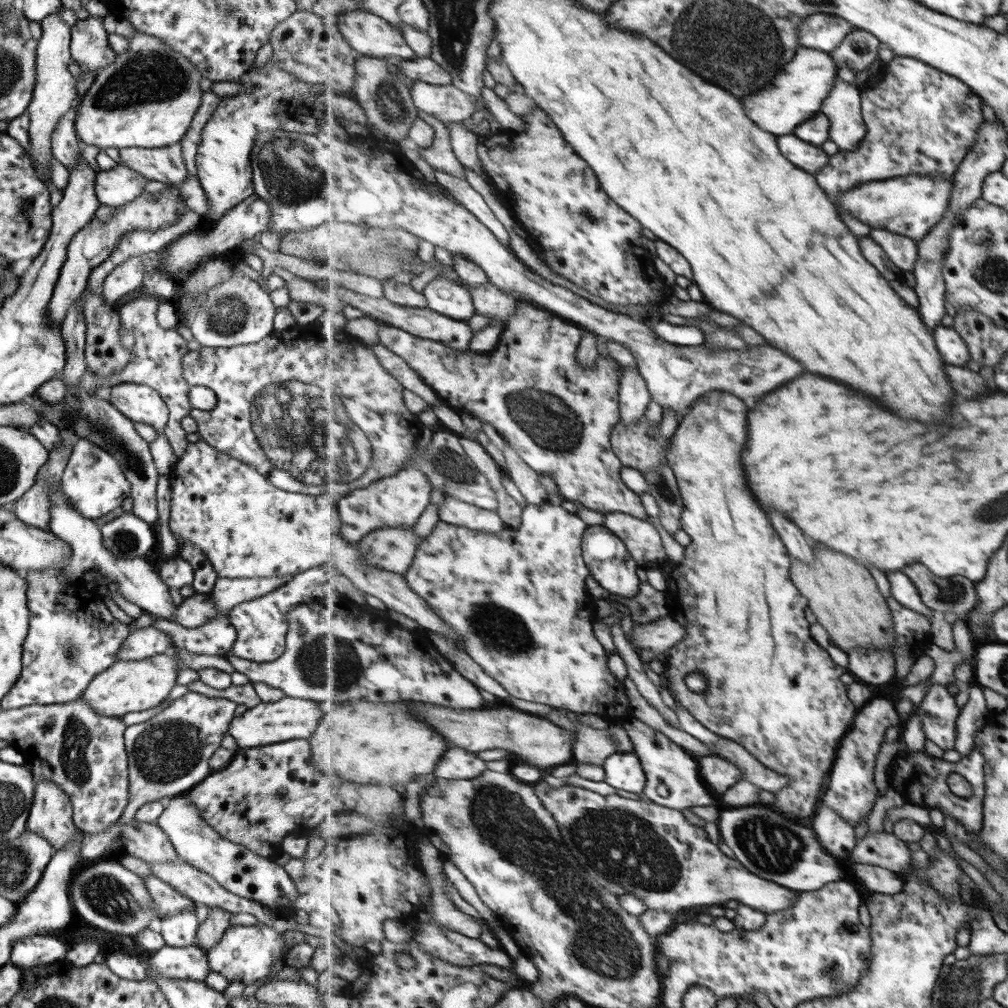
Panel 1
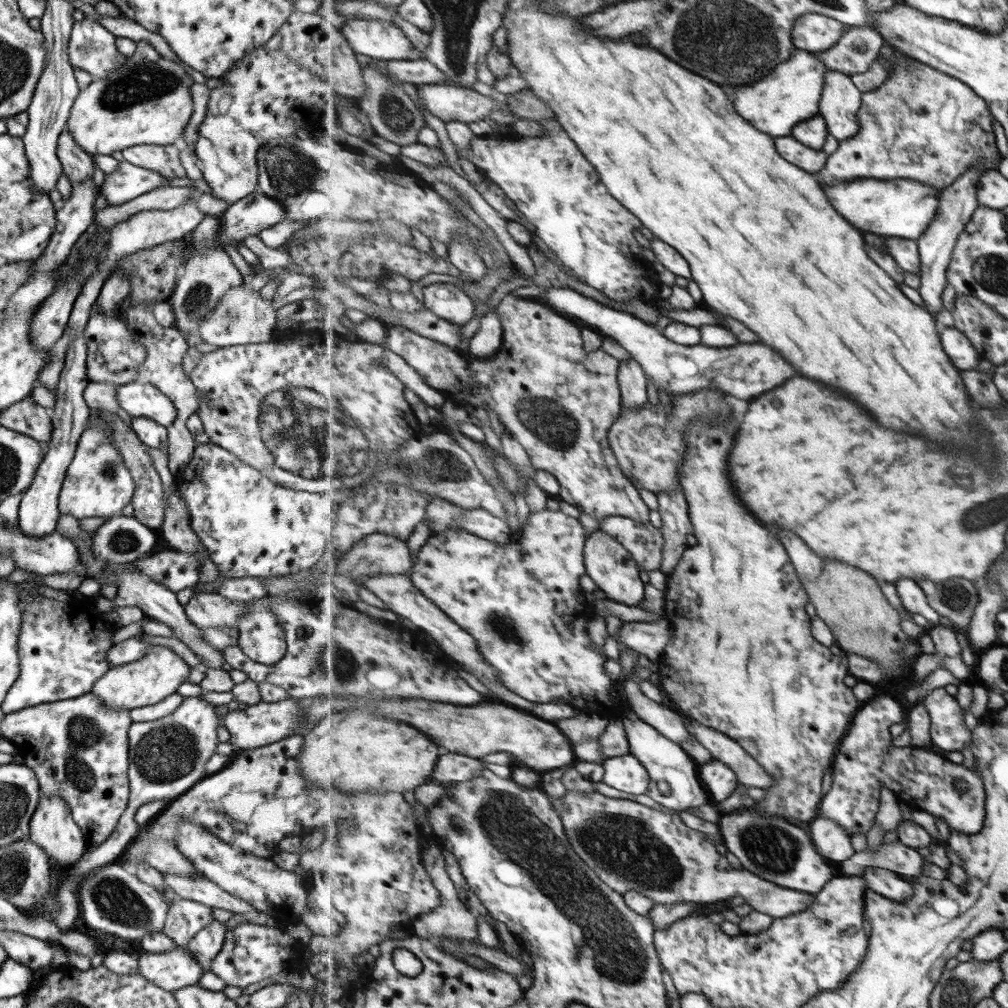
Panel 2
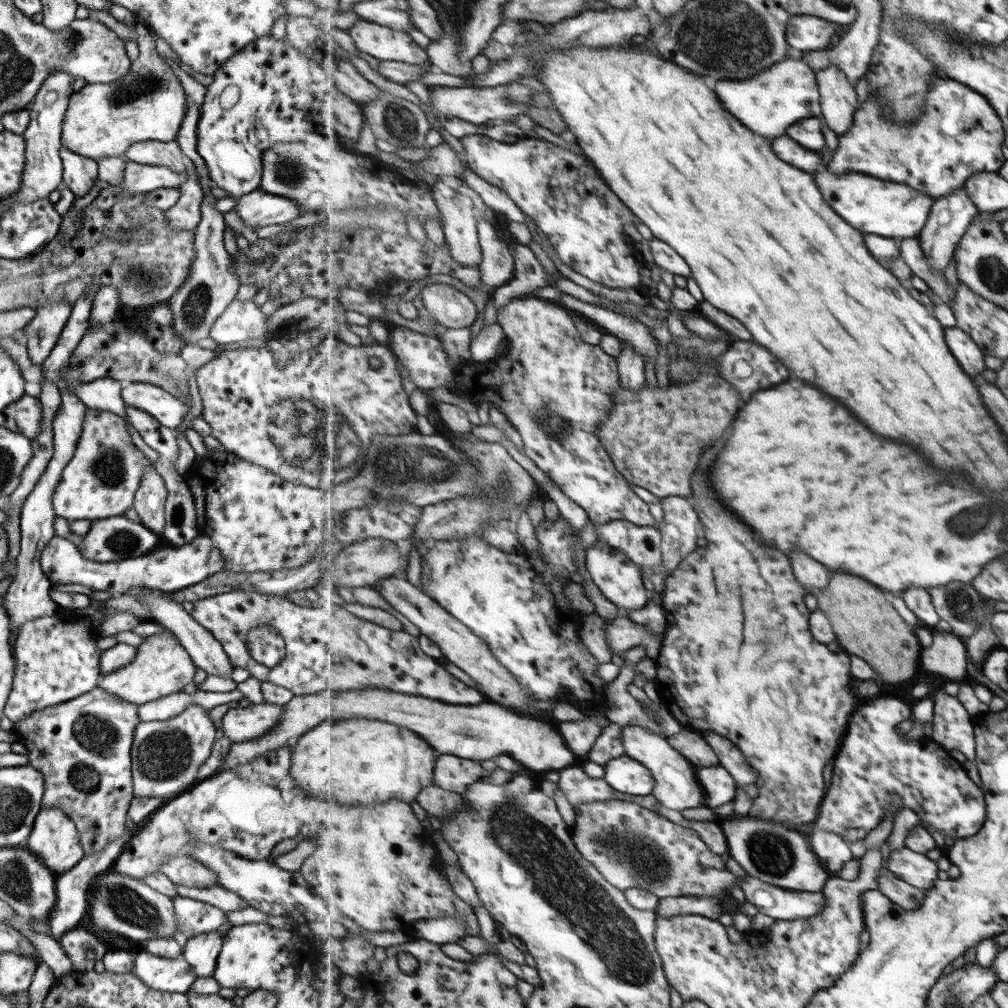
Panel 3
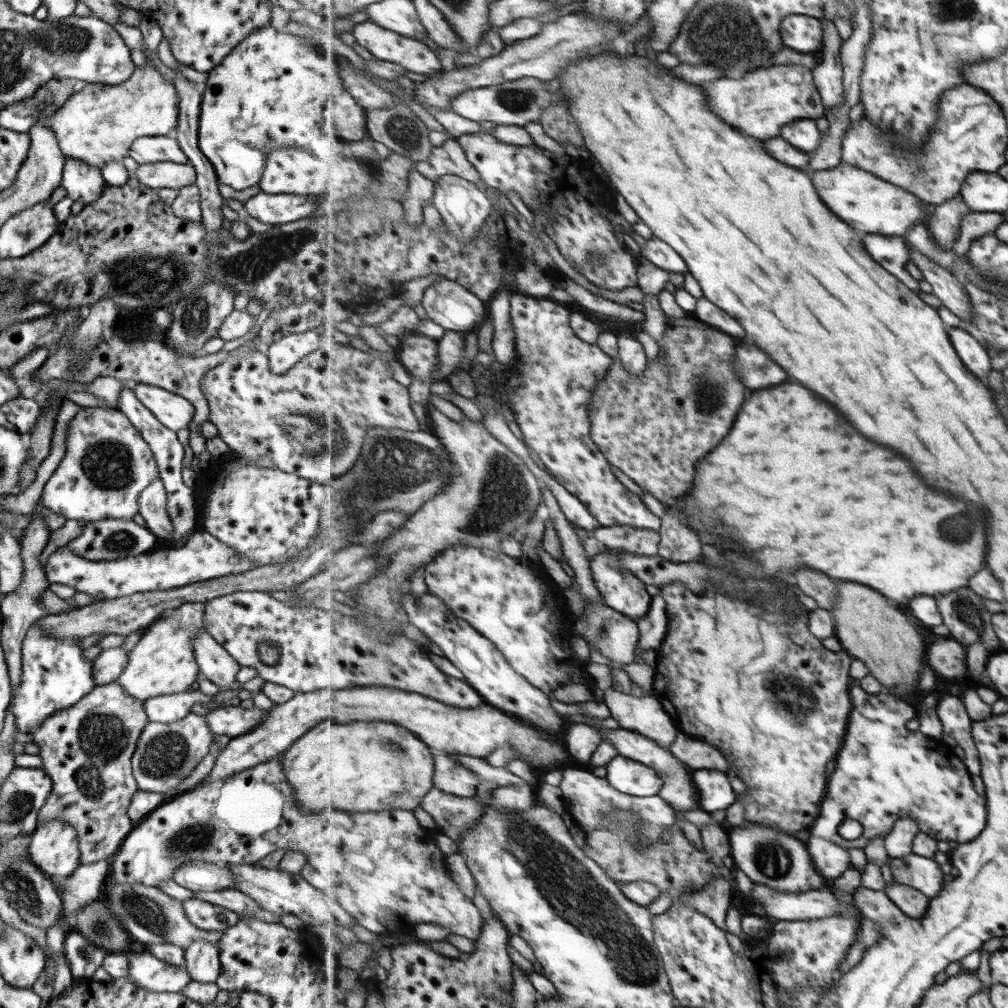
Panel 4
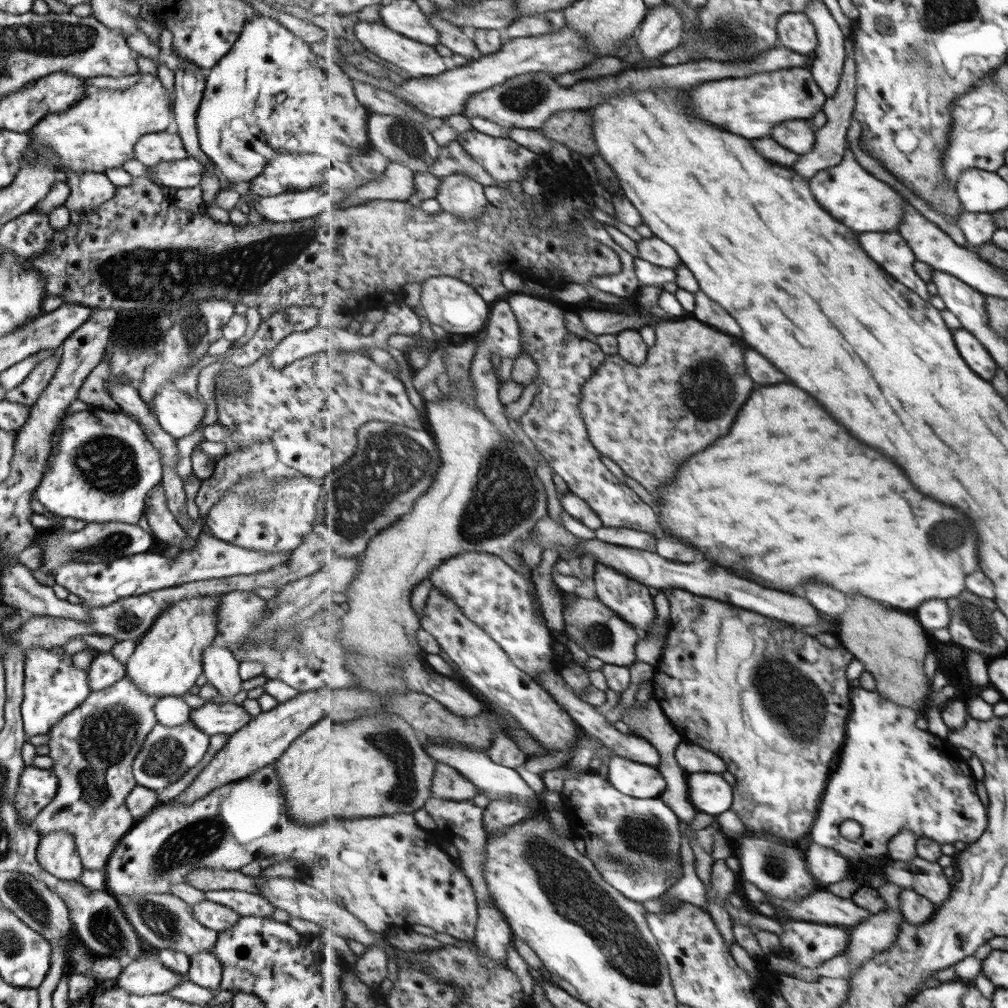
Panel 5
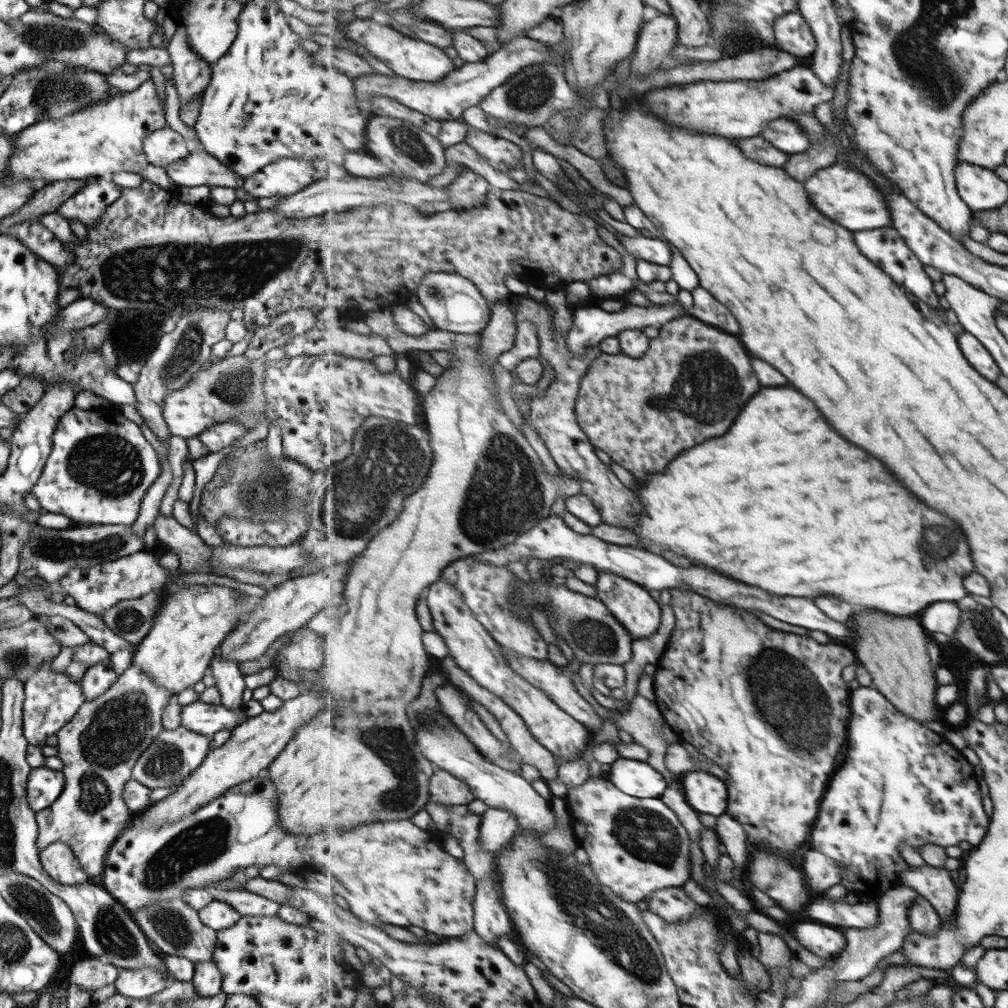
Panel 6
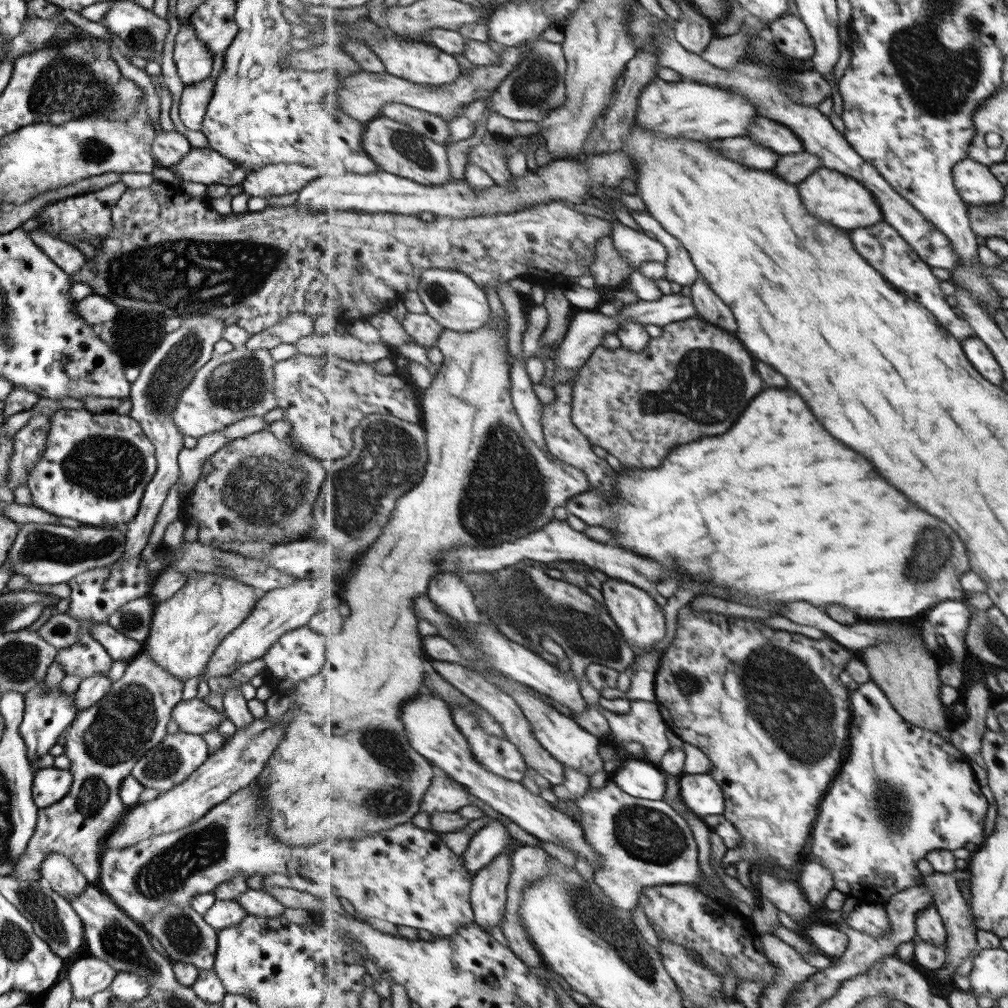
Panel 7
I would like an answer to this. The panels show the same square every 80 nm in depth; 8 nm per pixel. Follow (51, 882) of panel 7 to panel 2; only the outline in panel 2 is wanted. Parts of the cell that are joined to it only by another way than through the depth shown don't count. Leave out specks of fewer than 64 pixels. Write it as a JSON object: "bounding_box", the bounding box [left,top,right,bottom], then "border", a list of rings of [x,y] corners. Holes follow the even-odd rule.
{"bounding_box":[28,792,86,868],"border":[[[40,792],[37,806],[29,819],[28,839],[45,852],[51,866],[59,865],[59,867],[68,868],[80,859],[86,847],[81,829],[73,822],[69,809],[60,796]]]}

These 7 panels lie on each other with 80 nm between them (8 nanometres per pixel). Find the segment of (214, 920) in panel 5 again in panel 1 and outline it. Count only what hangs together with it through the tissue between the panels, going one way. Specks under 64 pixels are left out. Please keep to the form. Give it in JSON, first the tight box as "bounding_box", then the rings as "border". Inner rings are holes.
{"bounding_box":[158,907,199,947],"border":[[[195,907],[183,909],[174,915],[165,915],[160,918],[158,933],[163,937],[165,945],[185,947],[196,940],[196,930],[199,922],[195,915]]]}

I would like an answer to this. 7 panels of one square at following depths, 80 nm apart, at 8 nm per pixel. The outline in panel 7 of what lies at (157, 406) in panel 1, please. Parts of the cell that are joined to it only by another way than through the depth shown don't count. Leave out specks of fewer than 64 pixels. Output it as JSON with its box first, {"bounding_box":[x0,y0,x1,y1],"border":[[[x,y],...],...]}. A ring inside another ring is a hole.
{"bounding_box":[170,346,277,439],"border":[[[239,346],[225,354],[213,354],[194,372],[189,385],[180,392],[170,414],[174,425],[183,436],[197,439],[209,432],[221,432],[239,419],[267,414],[277,406],[273,363],[269,351],[260,348],[247,350],[247,347]]]}

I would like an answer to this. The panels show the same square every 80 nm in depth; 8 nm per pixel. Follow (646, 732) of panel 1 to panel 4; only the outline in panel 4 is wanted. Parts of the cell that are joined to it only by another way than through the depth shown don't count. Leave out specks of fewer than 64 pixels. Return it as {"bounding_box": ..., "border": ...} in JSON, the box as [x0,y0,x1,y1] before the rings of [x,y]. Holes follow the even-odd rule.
{"bounding_box":[598,728,699,812],"border":[[[601,728],[598,730],[603,738],[608,738],[613,743],[613,746],[617,748],[619,754],[625,758],[631,760],[641,761],[641,764],[649,765],[654,768],[665,781],[664,787],[660,792],[660,795],[673,806],[677,812],[681,810],[689,811],[699,808],[697,806],[697,790],[695,790],[694,780],[692,779],[692,774],[689,772],[689,768],[684,762],[681,762],[671,750],[663,748],[660,744],[657,744],[654,740],[651,740],[645,734],[639,734],[638,732],[633,732],[632,730],[627,730],[623,728],[618,729],[607,729]]]}

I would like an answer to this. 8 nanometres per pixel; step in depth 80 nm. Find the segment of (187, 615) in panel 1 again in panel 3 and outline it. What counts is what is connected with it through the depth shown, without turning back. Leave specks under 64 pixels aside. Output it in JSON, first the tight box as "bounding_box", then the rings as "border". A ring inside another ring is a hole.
{"bounding_box":[189,592,487,705],"border":[[[225,592],[216,596],[193,600],[193,611],[189,616],[202,628],[209,631],[217,643],[221,644],[227,660],[235,667],[249,671],[251,677],[259,682],[270,682],[290,690],[293,695],[308,695],[321,691],[360,691],[367,688],[387,689],[393,692],[402,692],[410,695],[419,695],[433,700],[454,705],[477,705],[485,703],[487,696],[477,688],[467,686],[451,672],[447,672],[438,661],[427,656],[421,646],[419,638],[407,632],[393,631],[373,622],[361,620],[355,614],[343,610],[343,597],[319,598],[313,608],[295,606],[283,597],[265,595],[263,593]],[[255,624],[269,625],[283,640],[284,658],[277,666],[267,668],[257,661],[253,661],[249,652],[244,649],[243,638],[246,627]]]}

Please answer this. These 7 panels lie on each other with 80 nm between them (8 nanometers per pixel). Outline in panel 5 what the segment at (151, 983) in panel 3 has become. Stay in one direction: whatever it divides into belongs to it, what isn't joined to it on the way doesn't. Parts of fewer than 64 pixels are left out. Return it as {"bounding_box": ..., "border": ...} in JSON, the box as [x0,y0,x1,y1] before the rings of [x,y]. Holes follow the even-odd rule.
{"bounding_box":[115,954,185,996],"border":[[[142,954],[122,967],[115,986],[135,996],[145,996],[164,994],[185,979],[185,976],[165,968],[155,956]]]}

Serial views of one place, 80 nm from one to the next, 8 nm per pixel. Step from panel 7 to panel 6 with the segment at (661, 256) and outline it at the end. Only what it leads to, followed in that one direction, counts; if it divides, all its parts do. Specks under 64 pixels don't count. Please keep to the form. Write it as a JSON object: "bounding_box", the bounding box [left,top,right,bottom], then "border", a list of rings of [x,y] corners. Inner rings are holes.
{"bounding_box":[618,234,673,266],"border":[[[620,234],[618,240],[629,250],[636,260],[651,261],[663,266],[670,266],[673,260],[671,247],[659,238],[645,238],[645,236],[623,236]]]}

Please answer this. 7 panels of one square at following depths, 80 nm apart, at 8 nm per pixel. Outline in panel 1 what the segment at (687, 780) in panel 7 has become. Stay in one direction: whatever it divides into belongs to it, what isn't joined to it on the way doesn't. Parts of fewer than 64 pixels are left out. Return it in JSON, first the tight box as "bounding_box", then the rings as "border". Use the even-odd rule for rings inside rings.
{"bounding_box":[698,754,743,794],"border":[[[715,754],[701,756],[698,761],[702,775],[707,778],[707,783],[715,788],[717,794],[725,794],[731,786],[735,786],[743,778],[742,770]]]}

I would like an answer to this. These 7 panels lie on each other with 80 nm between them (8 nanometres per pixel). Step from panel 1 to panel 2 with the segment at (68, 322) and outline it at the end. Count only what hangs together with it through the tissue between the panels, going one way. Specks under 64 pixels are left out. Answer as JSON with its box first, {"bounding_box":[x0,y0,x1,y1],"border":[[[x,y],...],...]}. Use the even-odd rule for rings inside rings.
{"bounding_box":[18,332,89,536],"border":[[[81,332],[70,336],[70,343],[65,353],[64,365],[55,387],[55,402],[50,409],[51,436],[48,449],[38,464],[30,485],[23,493],[18,506],[18,527],[26,536],[45,536],[54,532],[60,512],[57,510],[58,492],[64,479],[67,465],[71,462],[78,438],[84,431],[89,417],[89,408],[82,399],[82,390],[88,384],[85,379],[86,346]]]}

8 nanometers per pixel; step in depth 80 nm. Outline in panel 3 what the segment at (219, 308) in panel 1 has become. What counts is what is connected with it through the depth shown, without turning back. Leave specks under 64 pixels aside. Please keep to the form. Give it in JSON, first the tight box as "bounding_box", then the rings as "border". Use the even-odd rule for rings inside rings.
{"bounding_box":[208,299,266,344],"border":[[[233,299],[211,325],[208,337],[217,344],[233,344],[248,338],[264,340],[266,320],[252,299]]]}

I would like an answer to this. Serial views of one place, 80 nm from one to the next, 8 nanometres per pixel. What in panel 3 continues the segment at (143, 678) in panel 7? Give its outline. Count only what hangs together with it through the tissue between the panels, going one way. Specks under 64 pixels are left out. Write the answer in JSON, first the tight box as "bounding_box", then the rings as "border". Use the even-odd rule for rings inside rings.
{"bounding_box":[9,686,139,857],"border":[[[97,686],[77,698],[35,711],[17,723],[11,722],[9,731],[14,731],[17,740],[25,746],[30,757],[28,765],[43,775],[44,791],[40,804],[45,808],[58,808],[73,822],[85,857],[103,850],[128,830],[125,828],[126,814],[133,797],[130,746],[133,731],[139,725],[135,714],[137,707]]]}

